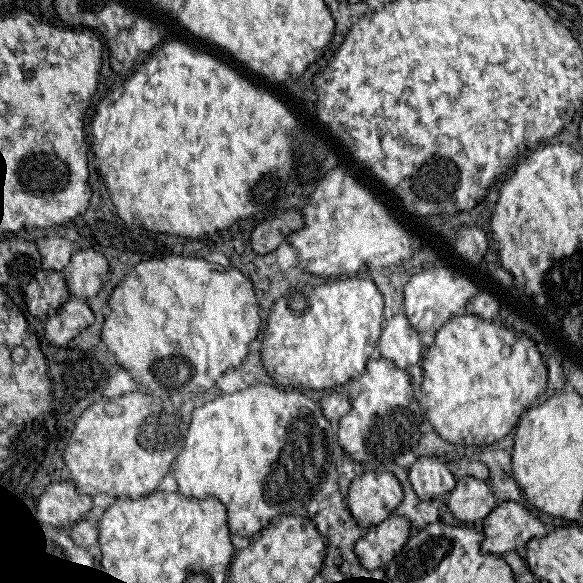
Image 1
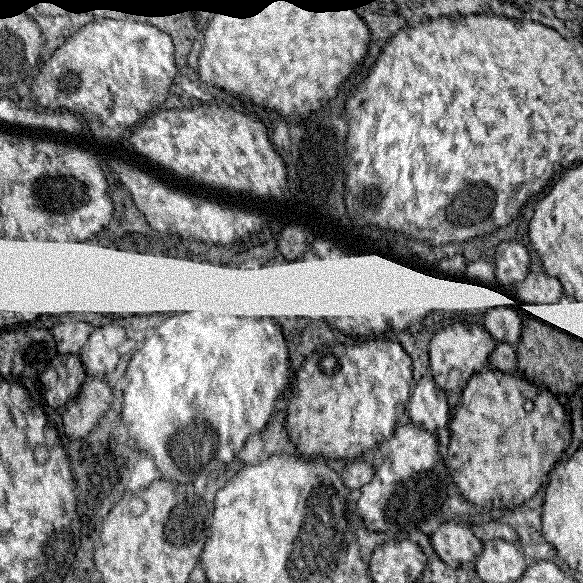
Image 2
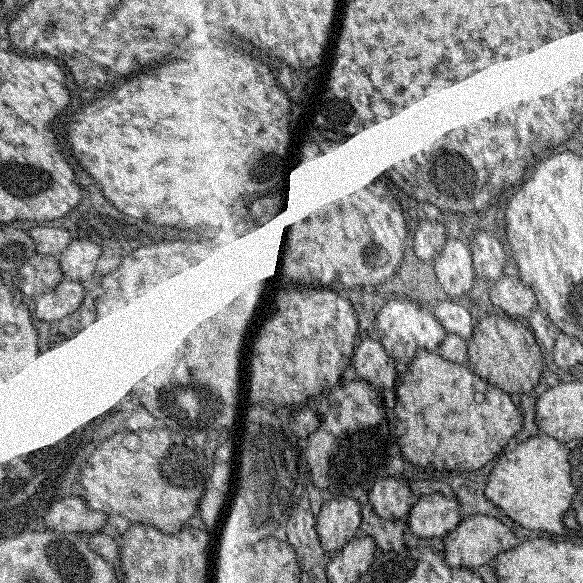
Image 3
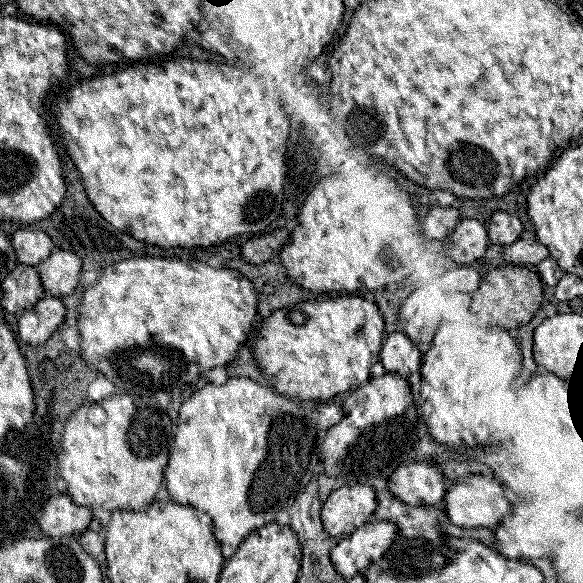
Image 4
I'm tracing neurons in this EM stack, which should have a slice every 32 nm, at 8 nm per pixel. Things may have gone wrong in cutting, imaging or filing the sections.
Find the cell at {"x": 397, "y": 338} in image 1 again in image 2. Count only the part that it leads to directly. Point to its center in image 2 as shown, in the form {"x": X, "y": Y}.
{"x": 427, "y": 406}

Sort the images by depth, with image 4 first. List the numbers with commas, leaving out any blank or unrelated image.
4, 3, 2, 1

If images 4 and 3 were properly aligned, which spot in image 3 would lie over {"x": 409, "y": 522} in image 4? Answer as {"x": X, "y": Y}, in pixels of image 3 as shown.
{"x": 384, "y": 536}

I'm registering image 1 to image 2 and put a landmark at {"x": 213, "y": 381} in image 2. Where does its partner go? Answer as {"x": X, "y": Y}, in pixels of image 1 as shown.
{"x": 190, "y": 326}

